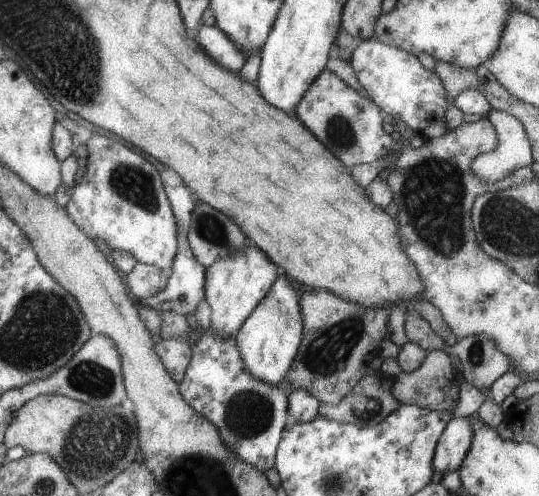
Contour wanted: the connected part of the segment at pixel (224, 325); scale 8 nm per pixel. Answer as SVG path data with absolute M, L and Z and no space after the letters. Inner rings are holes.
M252 243L236 250L231 256L219 258L205 268L205 300L210 308L209 326L213 333L223 338L234 335L279 273L278 267Z

